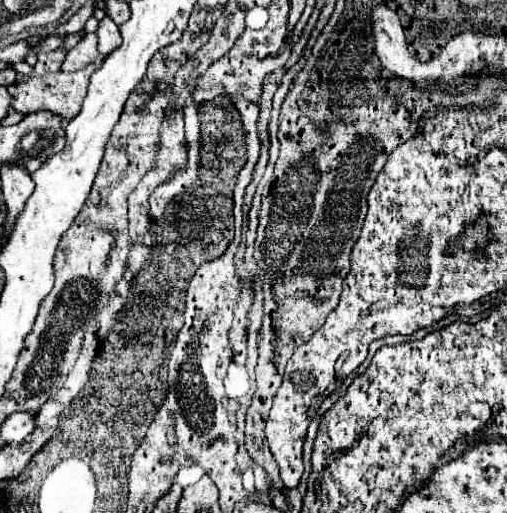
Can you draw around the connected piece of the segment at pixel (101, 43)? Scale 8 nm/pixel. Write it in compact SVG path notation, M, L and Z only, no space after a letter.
M104 16L104 20L100 20L100 26L96 30L96 36L98 36L98 52L100 52L102 58L106 58L110 52L114 52L122 44L120 30L112 22L110 16Z

